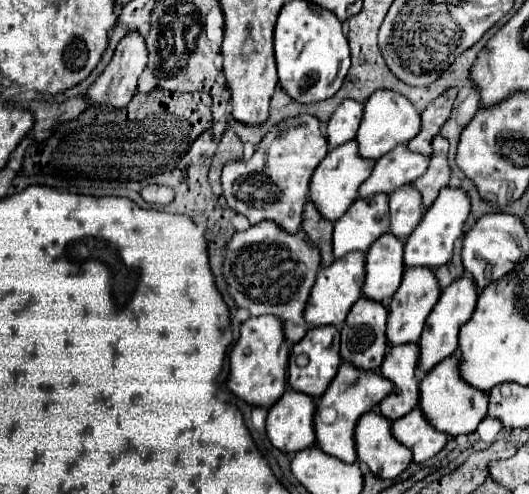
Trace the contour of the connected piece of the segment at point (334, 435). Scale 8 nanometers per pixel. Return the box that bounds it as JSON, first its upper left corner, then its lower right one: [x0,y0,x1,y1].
[315,361,393,463]

